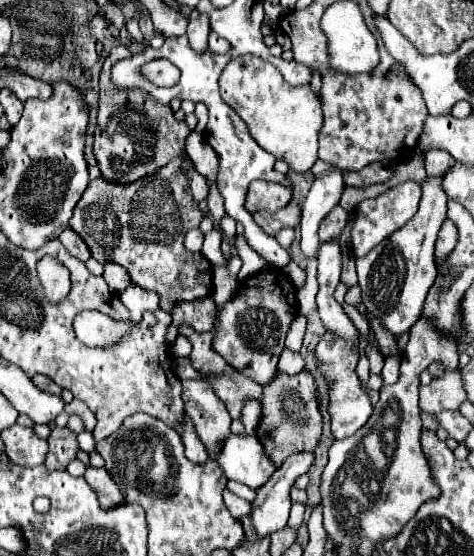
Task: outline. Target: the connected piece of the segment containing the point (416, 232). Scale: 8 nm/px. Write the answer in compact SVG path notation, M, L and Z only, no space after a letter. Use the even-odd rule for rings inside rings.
M428 177L422 183L420 209L408 221L406 227L392 233L386 241L376 245L368 255L356 259L358 285L362 289L362 303L370 315L380 319L382 327L394 337L410 331L420 319L424 297L436 279L434 243L438 229L446 219L446 193L442 189L442 177Z

